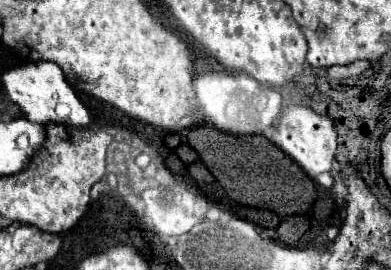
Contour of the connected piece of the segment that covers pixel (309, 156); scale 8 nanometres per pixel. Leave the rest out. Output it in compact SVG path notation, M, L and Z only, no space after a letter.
M288 106L282 112L280 120L274 126L272 142L280 146L280 150L284 150L294 162L298 162L300 168L310 178L322 172L330 172L336 158L336 150L338 150L338 140L336 140L336 130L332 126L332 120L304 106Z

